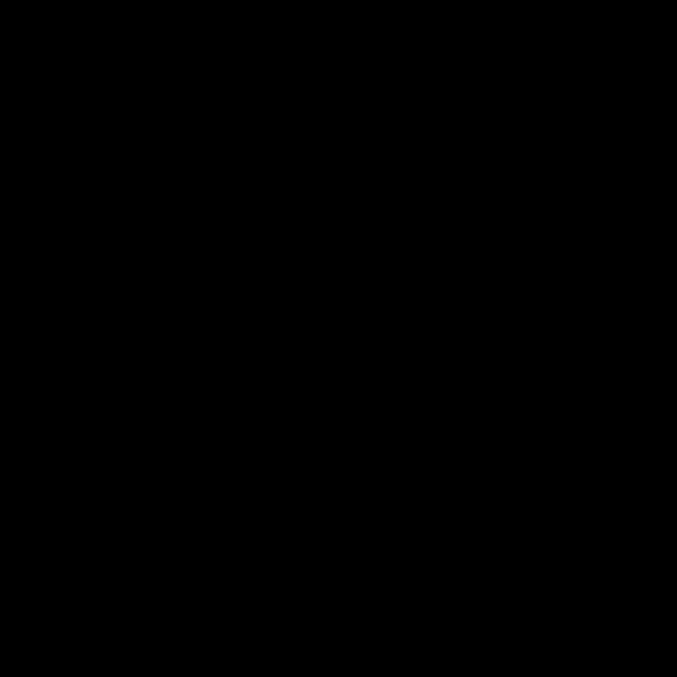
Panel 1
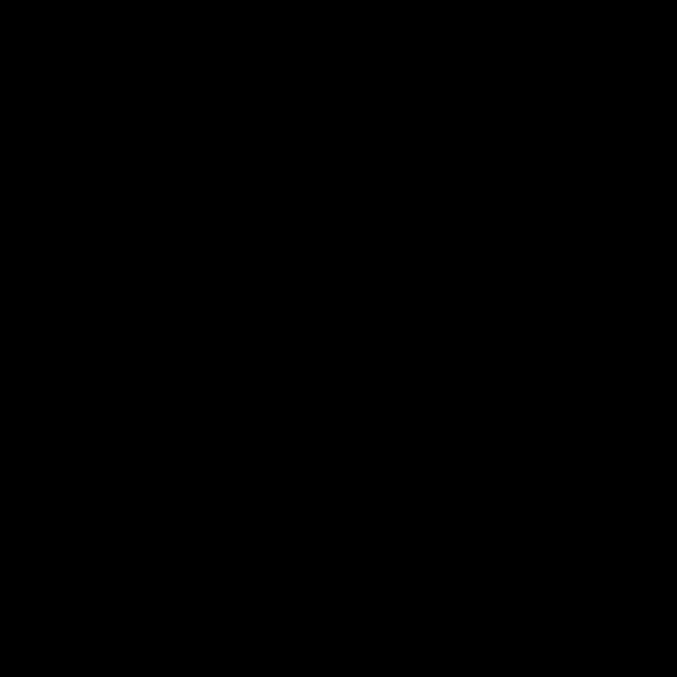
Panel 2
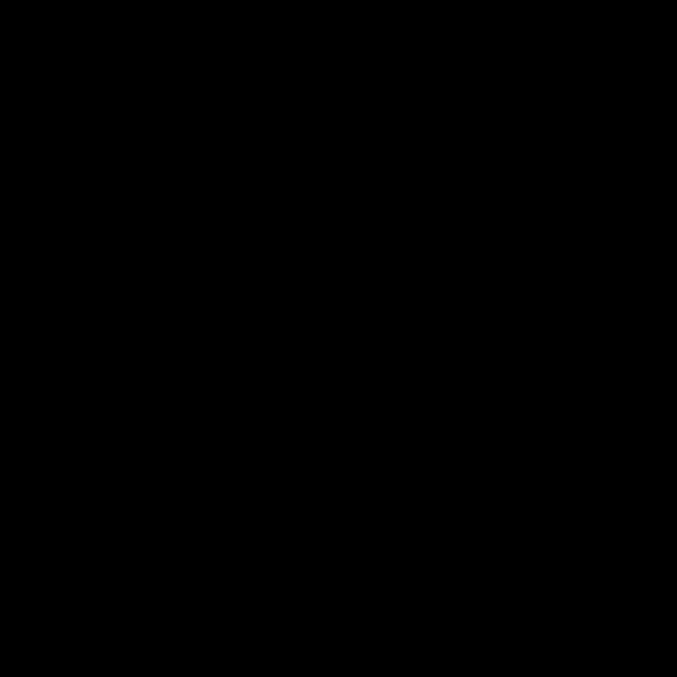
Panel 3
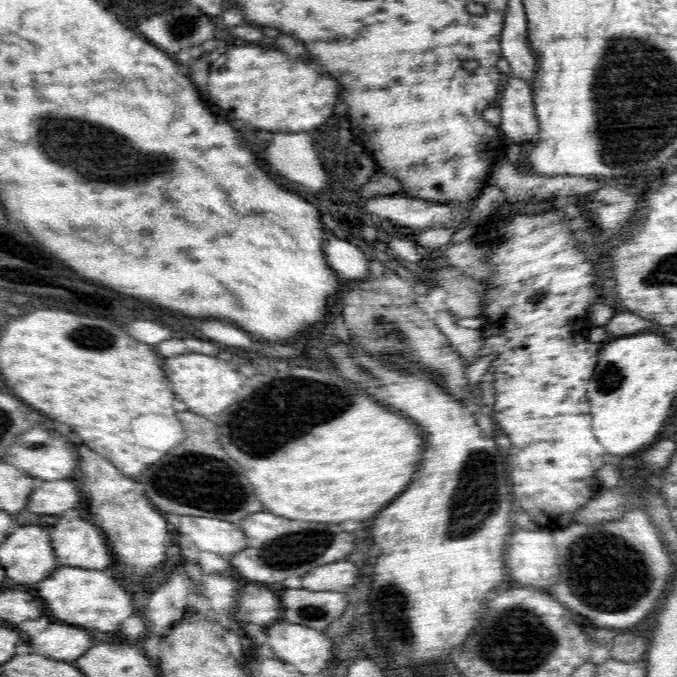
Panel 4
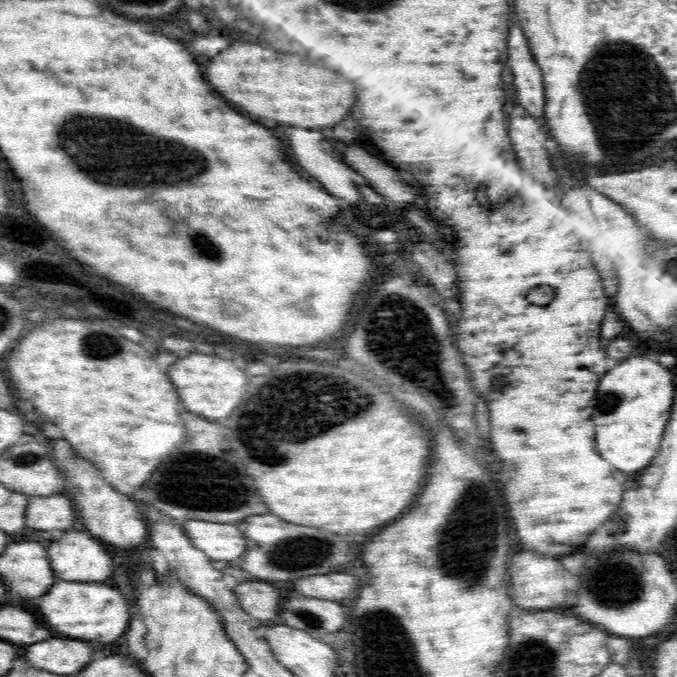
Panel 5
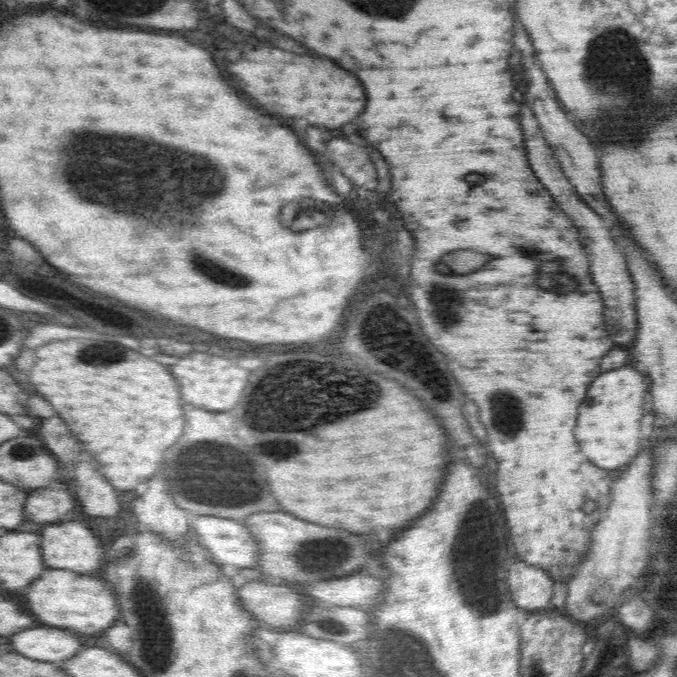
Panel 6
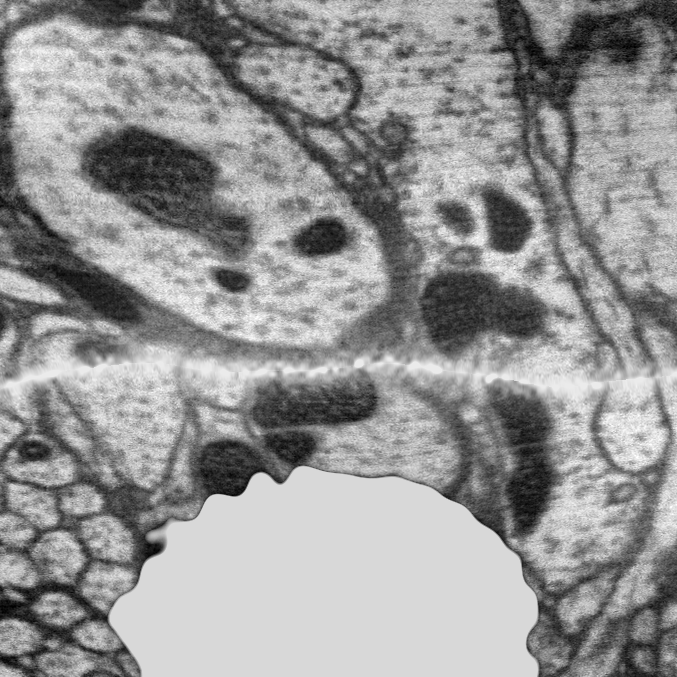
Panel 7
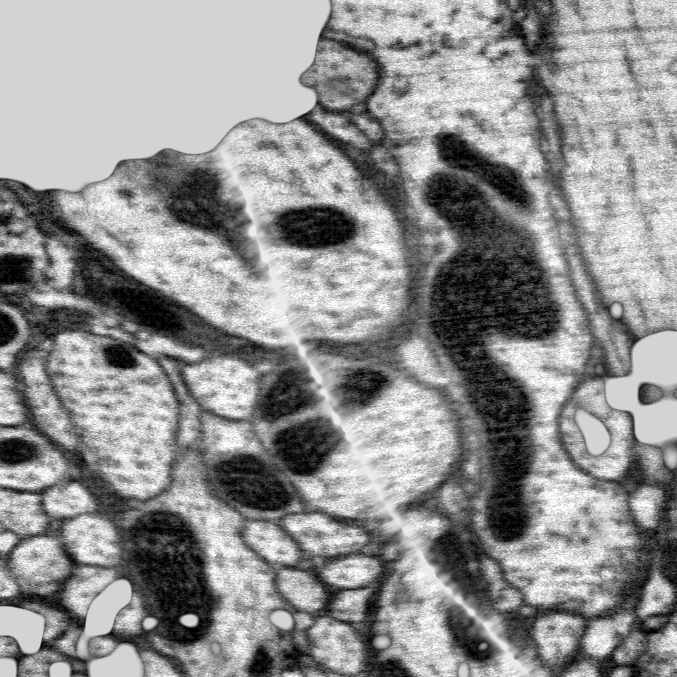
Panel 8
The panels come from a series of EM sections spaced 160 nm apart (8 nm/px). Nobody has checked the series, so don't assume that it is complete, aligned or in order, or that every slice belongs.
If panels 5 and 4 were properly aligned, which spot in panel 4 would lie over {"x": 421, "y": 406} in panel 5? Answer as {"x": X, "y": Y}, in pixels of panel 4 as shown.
{"x": 421, "y": 399}

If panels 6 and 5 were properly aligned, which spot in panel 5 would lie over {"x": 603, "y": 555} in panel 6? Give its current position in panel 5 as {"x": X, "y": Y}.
{"x": 621, "y": 564}

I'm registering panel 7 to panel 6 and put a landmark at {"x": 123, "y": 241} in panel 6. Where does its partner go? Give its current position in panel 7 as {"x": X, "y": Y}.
{"x": 119, "y": 220}

